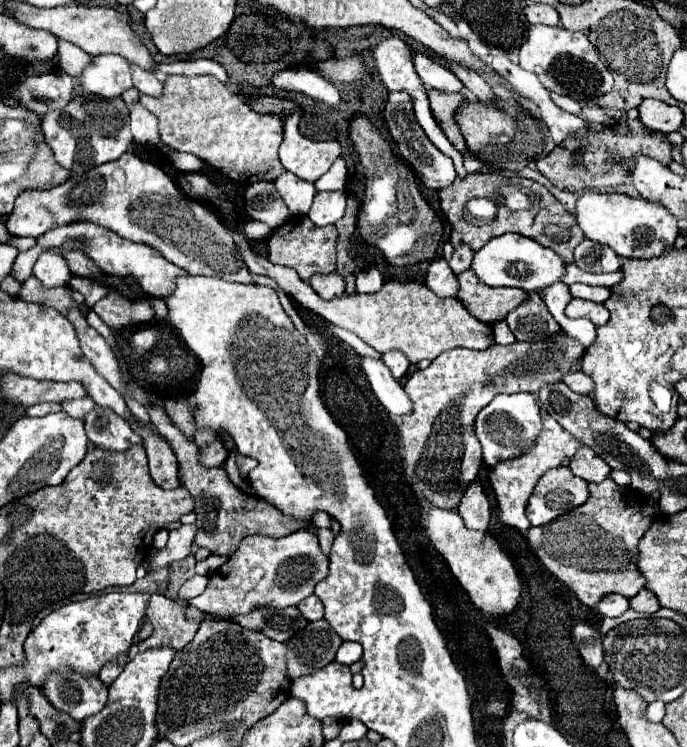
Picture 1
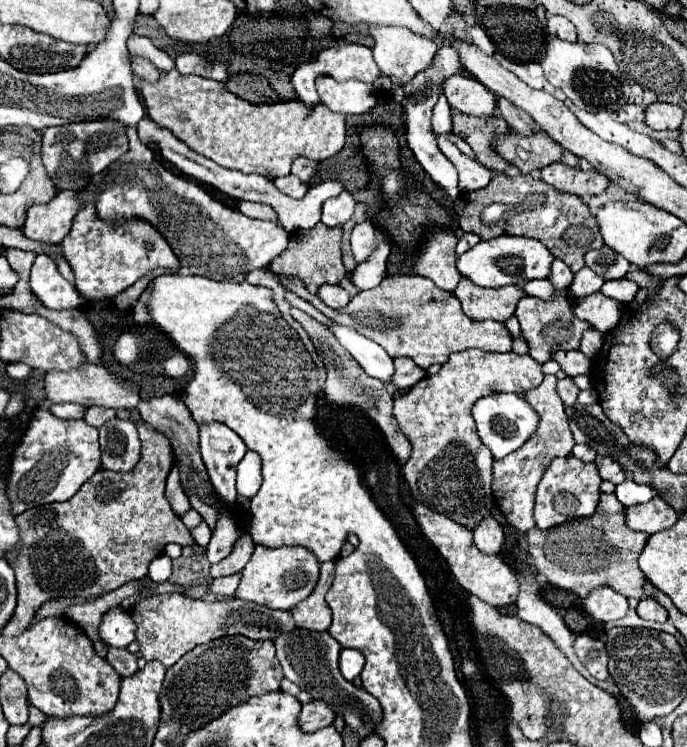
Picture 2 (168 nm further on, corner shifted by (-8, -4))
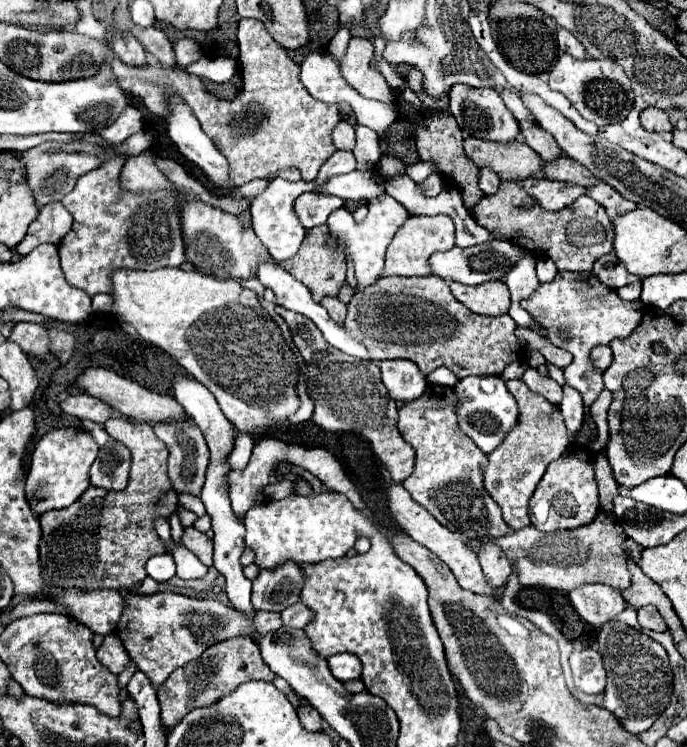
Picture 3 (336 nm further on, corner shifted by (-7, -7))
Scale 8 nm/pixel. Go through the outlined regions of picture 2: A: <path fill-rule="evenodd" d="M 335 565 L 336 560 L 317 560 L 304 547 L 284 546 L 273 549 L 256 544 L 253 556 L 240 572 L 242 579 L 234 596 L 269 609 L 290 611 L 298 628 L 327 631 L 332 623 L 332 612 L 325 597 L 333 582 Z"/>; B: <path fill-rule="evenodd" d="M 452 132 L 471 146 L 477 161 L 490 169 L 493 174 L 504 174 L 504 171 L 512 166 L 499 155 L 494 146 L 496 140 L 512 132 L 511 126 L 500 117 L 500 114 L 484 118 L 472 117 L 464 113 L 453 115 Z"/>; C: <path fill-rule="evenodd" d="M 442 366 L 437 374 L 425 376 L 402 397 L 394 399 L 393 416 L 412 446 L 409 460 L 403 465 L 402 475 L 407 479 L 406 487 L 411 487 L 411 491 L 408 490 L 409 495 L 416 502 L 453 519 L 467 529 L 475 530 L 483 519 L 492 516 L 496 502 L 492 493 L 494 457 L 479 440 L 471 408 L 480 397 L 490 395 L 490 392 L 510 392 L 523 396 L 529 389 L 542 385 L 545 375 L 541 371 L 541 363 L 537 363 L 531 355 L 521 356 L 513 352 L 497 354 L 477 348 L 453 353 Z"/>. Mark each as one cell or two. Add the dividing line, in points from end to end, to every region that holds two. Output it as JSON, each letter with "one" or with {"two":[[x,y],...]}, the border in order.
{"A":{"two":[[321,561],[319,563],[319,574],[316,584],[305,598],[289,610]]},"B":"one","C":"one"}

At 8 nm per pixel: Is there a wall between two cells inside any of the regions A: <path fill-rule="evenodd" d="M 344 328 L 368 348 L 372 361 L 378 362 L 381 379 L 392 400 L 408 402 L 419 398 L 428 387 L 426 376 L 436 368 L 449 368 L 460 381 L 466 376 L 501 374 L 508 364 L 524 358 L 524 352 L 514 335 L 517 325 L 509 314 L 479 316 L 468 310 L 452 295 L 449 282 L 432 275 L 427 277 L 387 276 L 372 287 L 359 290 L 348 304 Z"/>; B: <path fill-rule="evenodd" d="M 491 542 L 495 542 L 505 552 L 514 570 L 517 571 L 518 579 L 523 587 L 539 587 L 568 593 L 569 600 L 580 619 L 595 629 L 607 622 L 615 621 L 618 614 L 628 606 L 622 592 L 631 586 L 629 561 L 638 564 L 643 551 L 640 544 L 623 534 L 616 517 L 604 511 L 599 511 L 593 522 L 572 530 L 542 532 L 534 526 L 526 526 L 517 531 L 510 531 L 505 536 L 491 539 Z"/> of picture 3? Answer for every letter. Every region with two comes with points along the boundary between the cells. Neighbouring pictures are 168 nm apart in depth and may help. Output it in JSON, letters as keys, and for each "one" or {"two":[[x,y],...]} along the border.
{"A":{"two":[[378,362],[381,359],[389,358],[410,359],[425,376]]},"B":{"two":[[568,593],[584,583],[605,583],[621,593]]}}

